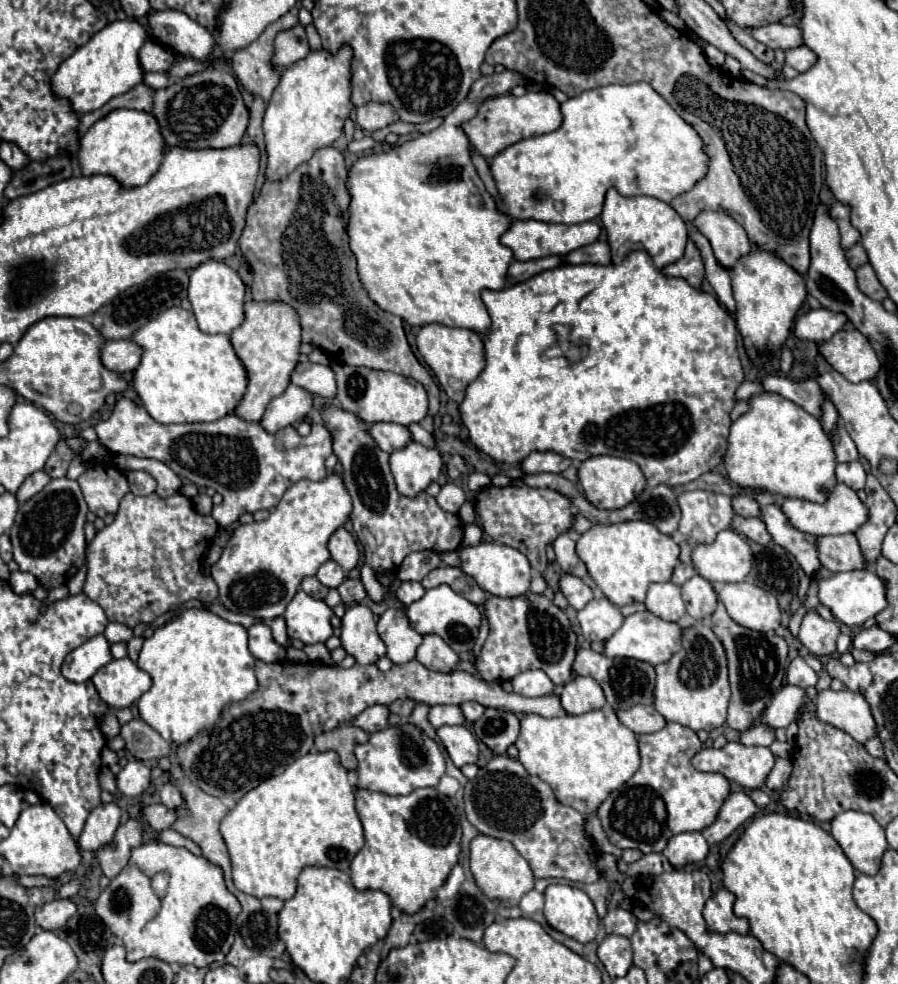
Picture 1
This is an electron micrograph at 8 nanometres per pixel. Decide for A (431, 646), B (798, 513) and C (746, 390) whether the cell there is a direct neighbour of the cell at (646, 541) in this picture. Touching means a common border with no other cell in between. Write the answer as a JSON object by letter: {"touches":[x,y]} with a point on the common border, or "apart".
{"A":"apart","B":"apart","C":"apart"}

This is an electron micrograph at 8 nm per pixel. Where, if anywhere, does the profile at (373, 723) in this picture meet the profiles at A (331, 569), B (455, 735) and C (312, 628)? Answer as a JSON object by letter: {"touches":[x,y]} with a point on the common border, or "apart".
{"A":"apart","B":"apart","C":"apart"}

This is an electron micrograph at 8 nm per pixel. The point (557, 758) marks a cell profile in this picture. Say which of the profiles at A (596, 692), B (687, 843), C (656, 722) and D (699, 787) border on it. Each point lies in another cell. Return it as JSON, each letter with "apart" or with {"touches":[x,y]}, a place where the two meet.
{"A":{"touches":[587,712]},"B":"apart","C":{"touches":[622,723]},"D":{"touches":[628,779]}}

